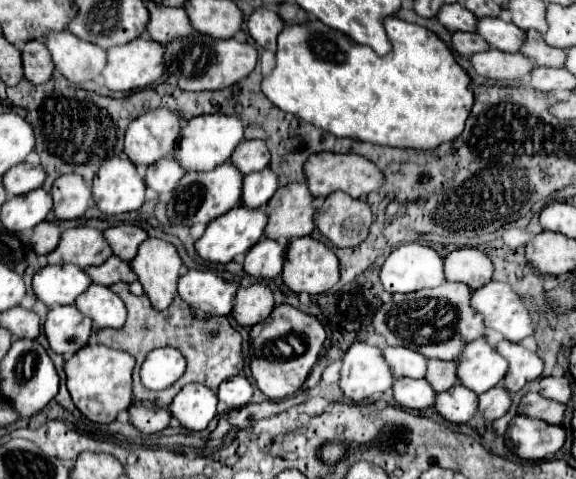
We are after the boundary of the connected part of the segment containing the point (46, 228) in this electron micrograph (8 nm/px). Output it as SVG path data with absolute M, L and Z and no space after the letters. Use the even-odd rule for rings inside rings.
M44 221L44 223L36 225L34 233L32 233L32 247L34 247L34 251L38 255L52 253L58 247L58 243L60 243L60 235L62 235L62 231L60 231L60 227L54 221L52 223Z

